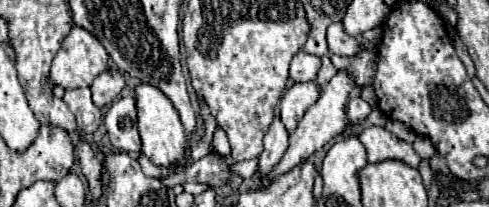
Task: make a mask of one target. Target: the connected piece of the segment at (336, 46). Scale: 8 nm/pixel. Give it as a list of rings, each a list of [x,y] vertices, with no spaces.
[[[330,24],[326,40],[328,40],[330,54],[352,58],[352,56],[358,56],[362,50],[370,50],[370,44],[374,50],[376,44],[380,42],[380,34],[382,34],[382,28],[372,28],[358,36],[350,36],[344,32],[342,24]]]

